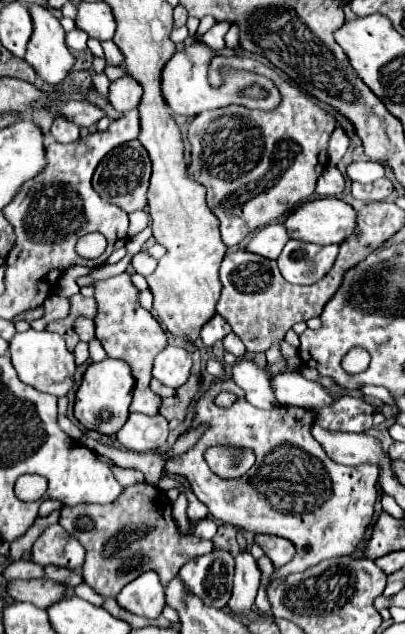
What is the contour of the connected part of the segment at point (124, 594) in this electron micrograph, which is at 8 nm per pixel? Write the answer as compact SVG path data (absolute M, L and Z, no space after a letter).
M147 572L141 574L135 582L127 584L119 592L117 602L131 614L157 618L165 606L165 590L159 584L159 576L155 572Z

